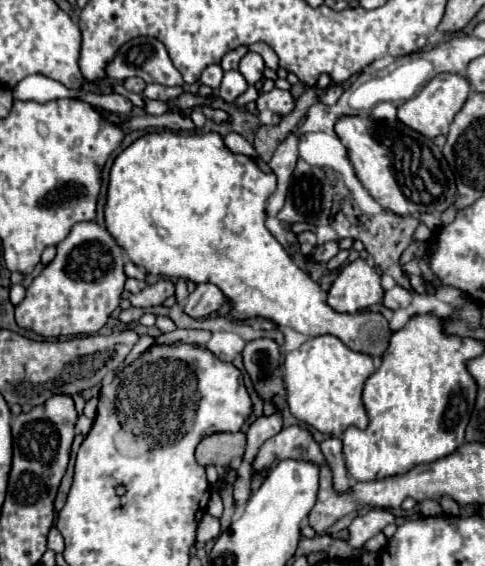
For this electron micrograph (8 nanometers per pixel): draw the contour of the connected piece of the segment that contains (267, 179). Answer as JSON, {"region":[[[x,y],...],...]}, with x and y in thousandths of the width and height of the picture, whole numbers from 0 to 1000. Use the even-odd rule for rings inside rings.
{"region":[[[353,230],[311,233],[311,237],[299,237],[299,240],[282,244],[274,254],[266,254],[237,279],[237,286],[233,286],[233,297],[229,297],[229,307],[225,307],[225,332],[221,332],[216,399],[221,399],[225,413],[241,424],[241,431],[262,445],[262,452],[270,456],[270,463],[282,466],[282,470],[291,470],[291,473],[299,473],[307,484],[340,488],[340,491],[381,491],[381,495],[398,495],[406,502],[414,502],[423,495],[447,502],[464,516],[464,527],[472,530],[472,537],[480,541],[480,558],[485,562],[505,565],[505,562],[522,562],[522,558],[542,558],[542,562],[555,562],[567,572],[575,572],[575,580],[592,580],[596,576],[608,587],[621,587],[629,594],[687,590],[687,594],[695,594],[703,604],[711,604],[732,622],[744,622],[744,625],[757,625],[757,629],[769,629],[769,633],[790,633],[790,625],[794,625],[794,618],[802,611],[802,597],[810,590],[802,583],[798,565],[781,551],[757,551],[757,548],[736,551],[736,555],[703,555],[703,551],[691,551],[674,537],[674,516],[649,495],[641,495],[641,488],[629,477],[621,477],[604,463],[604,456],[584,442],[584,435],[546,403],[546,357],[559,346],[567,325],[571,325],[571,314],[563,307],[538,304],[518,279],[497,276],[497,272],[480,272],[464,258],[460,240],[447,237],[447,233],[427,233],[427,237],[369,237],[369,233],[353,233]]]}

